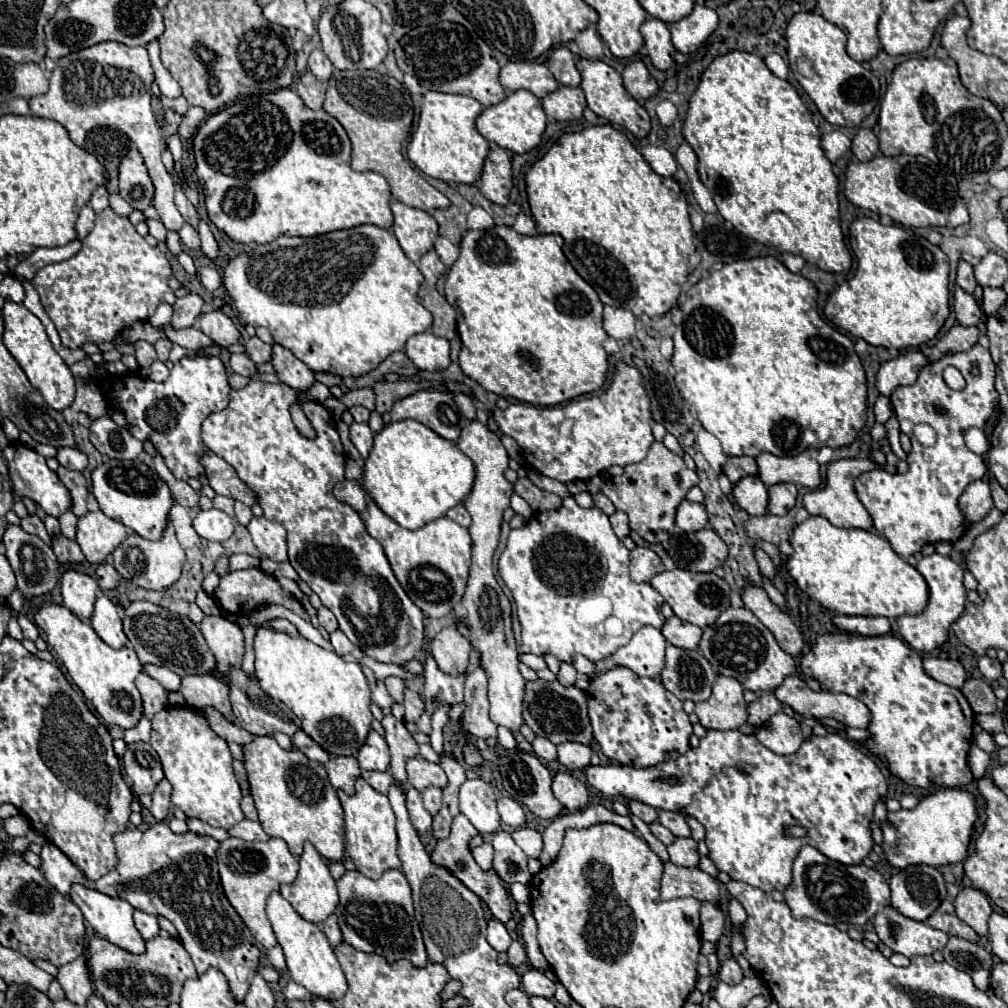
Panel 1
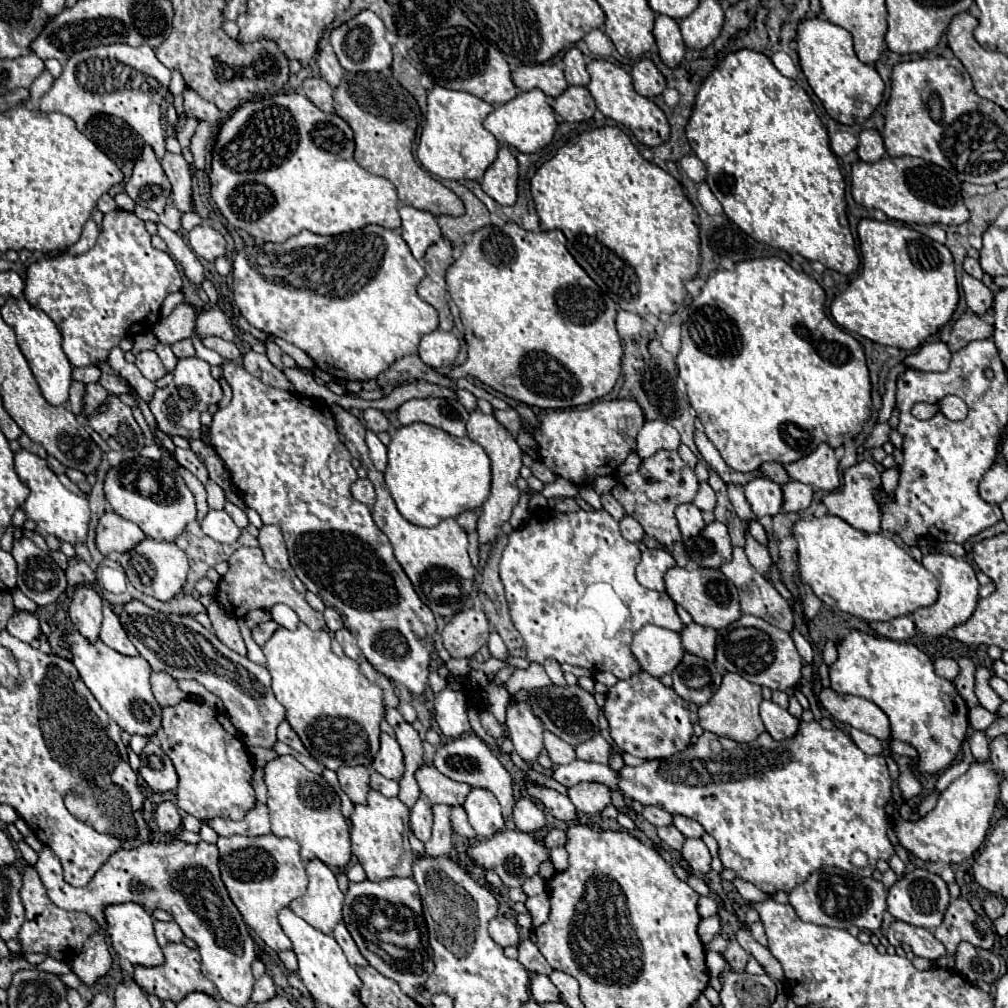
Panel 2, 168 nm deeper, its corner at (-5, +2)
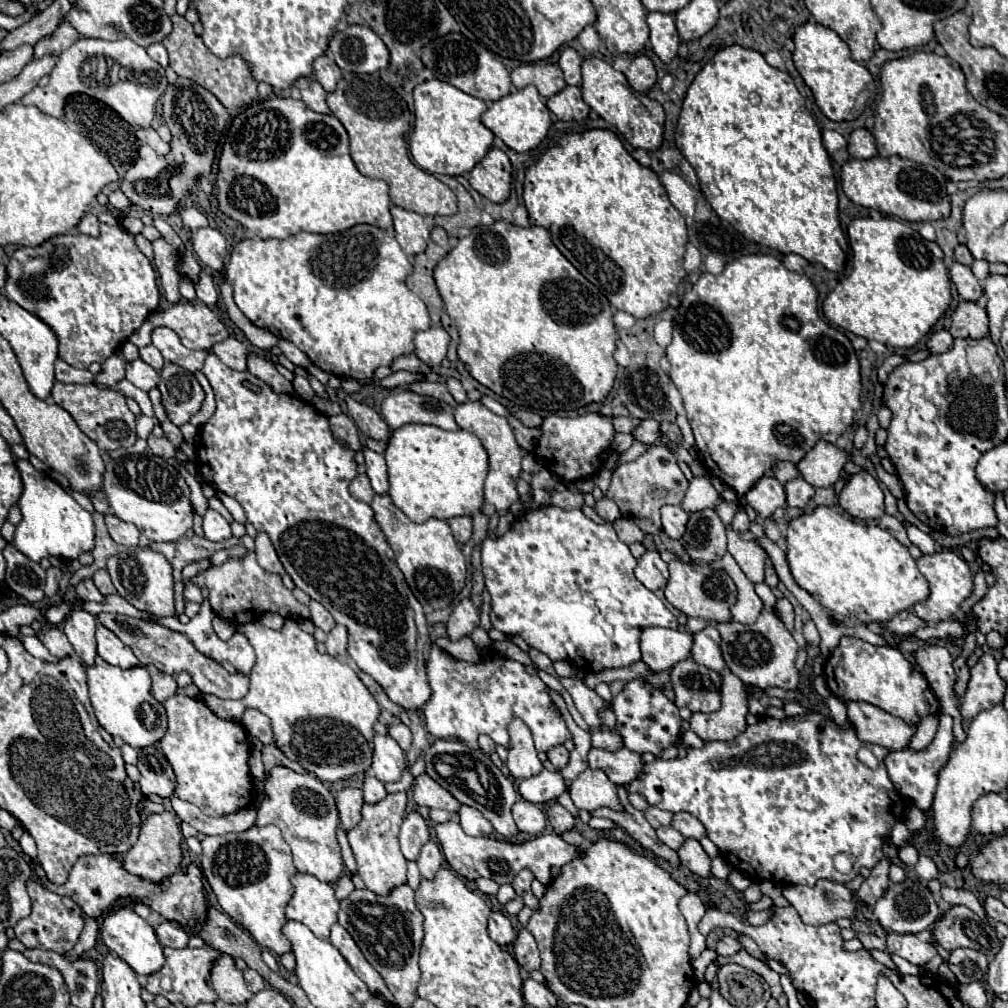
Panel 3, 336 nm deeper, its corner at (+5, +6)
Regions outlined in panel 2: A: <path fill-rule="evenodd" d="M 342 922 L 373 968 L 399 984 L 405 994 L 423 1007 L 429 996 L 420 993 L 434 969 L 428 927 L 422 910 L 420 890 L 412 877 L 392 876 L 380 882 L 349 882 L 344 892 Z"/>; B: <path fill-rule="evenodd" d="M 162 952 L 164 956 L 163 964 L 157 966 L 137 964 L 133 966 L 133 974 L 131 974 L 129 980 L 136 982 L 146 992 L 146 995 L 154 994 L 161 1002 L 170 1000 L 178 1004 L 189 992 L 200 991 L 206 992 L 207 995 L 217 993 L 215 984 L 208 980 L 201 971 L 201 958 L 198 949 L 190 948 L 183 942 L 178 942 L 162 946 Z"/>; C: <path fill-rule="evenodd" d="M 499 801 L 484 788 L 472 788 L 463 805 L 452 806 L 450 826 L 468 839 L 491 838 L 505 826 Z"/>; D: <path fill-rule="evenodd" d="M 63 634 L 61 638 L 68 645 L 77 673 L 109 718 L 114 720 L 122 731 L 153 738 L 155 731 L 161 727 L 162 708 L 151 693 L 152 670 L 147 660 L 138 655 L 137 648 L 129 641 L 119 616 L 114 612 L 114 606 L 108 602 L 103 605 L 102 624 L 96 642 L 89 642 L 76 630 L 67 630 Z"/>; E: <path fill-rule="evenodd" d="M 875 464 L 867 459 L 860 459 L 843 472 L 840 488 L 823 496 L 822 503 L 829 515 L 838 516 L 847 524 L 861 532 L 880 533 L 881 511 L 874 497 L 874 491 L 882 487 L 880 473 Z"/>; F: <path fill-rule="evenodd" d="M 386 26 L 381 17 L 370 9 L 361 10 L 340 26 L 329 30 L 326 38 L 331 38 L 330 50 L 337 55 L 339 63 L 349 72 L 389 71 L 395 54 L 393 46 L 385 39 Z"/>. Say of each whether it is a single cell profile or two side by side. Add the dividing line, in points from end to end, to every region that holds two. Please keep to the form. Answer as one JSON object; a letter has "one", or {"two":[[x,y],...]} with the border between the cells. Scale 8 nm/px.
{"A":"one","B":"one","C":{"two":[[462,805],[468,822],[477,837]]},"D":{"two":[[99,639],[121,653],[137,655]]},"E":"one","F":"one"}

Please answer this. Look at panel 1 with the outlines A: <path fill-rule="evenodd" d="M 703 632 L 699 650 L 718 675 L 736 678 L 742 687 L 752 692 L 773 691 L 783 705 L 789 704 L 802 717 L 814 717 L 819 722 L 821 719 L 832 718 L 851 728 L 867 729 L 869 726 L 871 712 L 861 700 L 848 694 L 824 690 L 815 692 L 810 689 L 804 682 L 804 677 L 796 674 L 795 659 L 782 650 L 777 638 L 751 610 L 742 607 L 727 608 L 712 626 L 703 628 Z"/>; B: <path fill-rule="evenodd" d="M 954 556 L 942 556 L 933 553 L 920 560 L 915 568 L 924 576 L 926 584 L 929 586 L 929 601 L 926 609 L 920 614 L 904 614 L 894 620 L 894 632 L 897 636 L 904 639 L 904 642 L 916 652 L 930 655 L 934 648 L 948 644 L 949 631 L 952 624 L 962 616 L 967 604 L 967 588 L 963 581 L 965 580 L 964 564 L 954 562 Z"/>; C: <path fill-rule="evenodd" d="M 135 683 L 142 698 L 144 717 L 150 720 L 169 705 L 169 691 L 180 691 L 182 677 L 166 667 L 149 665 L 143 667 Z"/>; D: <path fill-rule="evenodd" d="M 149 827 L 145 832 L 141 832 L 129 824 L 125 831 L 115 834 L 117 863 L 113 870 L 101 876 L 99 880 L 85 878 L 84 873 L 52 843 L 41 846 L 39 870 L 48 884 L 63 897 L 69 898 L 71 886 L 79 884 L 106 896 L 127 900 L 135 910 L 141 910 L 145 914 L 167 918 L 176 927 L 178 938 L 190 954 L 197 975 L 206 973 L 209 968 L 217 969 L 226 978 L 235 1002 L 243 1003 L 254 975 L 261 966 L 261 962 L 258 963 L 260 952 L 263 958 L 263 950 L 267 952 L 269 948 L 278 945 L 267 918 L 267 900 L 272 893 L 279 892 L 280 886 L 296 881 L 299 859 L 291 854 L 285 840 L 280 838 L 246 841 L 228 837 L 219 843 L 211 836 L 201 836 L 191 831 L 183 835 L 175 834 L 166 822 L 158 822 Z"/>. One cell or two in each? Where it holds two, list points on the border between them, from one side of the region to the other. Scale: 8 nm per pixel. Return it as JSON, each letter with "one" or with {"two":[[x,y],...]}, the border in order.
{"A":{"two":[[795,674],[787,676],[772,690]]},"B":"one","C":{"two":[[143,671],[153,677],[168,691]]},"D":{"two":[[220,843],[216,850],[216,863],[223,893],[262,950]]}}

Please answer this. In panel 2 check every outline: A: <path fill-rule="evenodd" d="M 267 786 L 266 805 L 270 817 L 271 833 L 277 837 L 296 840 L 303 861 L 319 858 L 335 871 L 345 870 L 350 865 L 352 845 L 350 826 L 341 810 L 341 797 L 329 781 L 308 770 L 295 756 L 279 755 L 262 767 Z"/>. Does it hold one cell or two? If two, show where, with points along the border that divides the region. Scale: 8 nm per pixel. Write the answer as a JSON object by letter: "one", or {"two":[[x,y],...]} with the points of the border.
{"A":"one"}

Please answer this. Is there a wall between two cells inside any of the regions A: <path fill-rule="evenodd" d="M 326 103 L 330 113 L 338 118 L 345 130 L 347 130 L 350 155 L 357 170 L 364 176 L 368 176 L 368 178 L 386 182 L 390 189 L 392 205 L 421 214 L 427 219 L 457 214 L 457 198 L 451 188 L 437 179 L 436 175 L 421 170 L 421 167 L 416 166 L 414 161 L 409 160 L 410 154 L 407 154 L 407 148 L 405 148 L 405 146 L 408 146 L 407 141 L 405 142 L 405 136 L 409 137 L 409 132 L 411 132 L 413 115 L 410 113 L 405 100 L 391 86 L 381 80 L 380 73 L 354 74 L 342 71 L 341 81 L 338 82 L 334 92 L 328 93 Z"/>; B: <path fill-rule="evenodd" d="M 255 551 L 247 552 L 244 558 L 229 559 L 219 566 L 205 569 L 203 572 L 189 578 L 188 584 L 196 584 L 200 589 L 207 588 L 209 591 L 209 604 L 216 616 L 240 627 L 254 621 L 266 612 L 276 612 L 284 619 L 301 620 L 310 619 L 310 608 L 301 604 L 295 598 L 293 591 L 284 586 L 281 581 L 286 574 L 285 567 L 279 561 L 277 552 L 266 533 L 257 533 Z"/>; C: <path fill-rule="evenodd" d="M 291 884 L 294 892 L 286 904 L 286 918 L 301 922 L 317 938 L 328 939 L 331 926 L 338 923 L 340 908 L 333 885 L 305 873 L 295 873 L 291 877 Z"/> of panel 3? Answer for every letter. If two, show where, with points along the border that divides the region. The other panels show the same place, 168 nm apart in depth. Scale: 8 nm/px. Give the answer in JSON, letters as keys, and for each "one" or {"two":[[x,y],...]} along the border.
{"A":"one","B":{"two":[[254,551],[256,561],[264,569],[280,575]]},"C":"one"}

